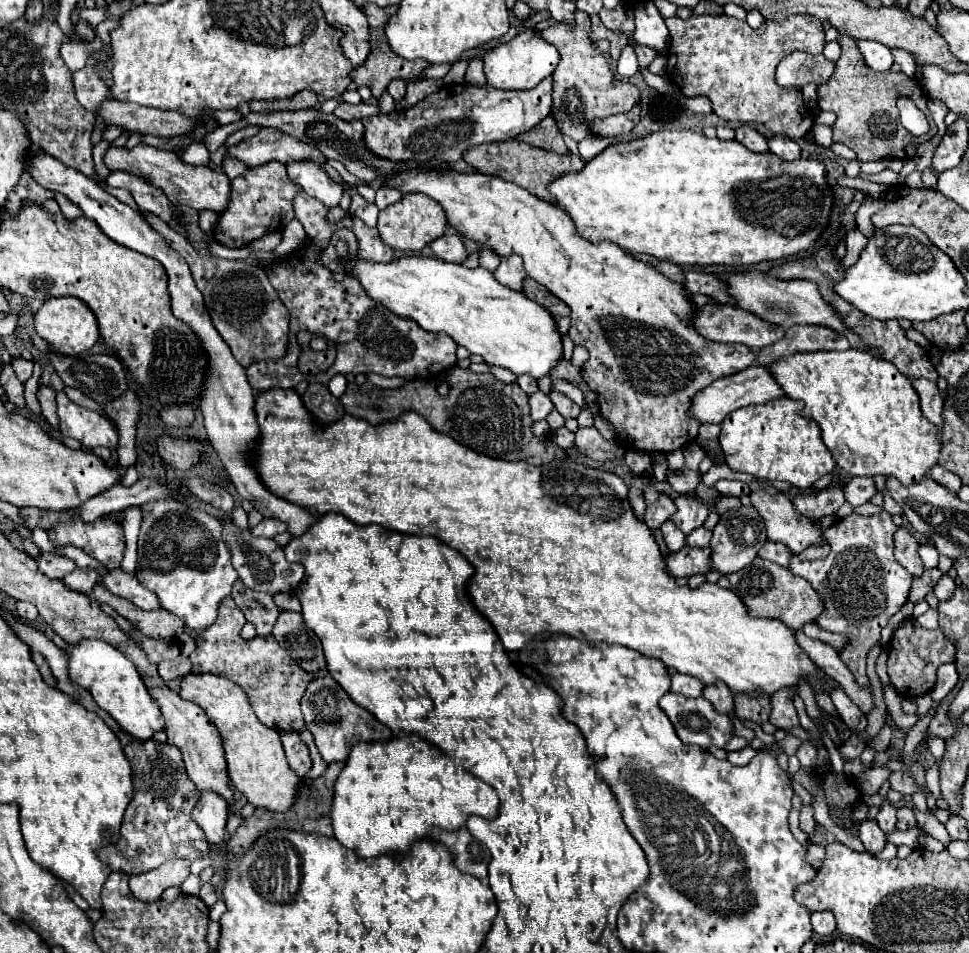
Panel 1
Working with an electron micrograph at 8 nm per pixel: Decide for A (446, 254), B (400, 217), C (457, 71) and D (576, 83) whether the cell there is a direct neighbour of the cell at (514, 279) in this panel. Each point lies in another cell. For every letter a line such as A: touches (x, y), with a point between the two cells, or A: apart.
A: apart
B: apart
C: apart
D: apart

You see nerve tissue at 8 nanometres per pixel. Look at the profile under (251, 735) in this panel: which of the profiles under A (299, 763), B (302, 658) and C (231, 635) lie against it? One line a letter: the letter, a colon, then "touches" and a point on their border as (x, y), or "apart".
A: touches (285, 756)
B: apart
C: touches (243, 691)

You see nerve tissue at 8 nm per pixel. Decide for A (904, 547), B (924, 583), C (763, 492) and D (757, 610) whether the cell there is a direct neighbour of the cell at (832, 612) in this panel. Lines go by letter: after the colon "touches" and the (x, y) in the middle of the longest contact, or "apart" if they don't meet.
A: touches (895, 556)
B: touches (910, 588)
C: touches (822, 537)
D: touches (812, 588)

